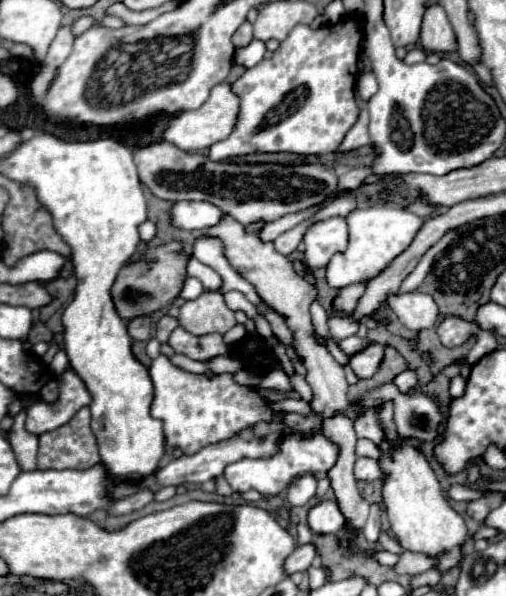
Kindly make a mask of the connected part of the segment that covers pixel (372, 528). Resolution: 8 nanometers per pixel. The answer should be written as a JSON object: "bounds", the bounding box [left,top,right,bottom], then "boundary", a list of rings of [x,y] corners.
{"bounds":[364,503,380,543],"boundary":[[[372,503],[370,505],[370,517],[368,517],[366,527],[364,527],[364,535],[370,543],[376,543],[378,533],[380,533],[380,507],[376,507],[376,503]]]}

